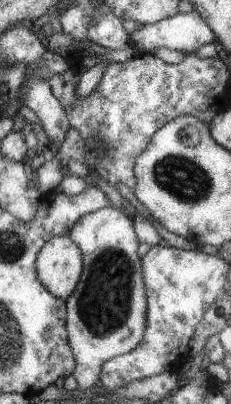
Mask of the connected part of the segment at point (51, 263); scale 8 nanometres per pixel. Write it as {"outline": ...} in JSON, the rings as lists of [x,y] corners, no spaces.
{"outline":[[[61,235],[44,244],[35,264],[42,285],[54,297],[67,300],[80,281],[83,255],[69,235]]]}

